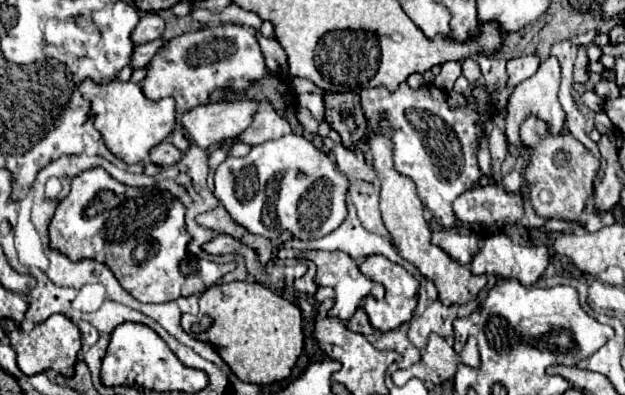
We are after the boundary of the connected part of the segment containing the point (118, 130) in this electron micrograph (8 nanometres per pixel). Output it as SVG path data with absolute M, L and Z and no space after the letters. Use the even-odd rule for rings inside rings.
M90 78L84 80L80 92L86 100L92 102L94 126L102 134L106 146L114 156L124 160L126 164L144 162L154 146L158 146L168 134L172 134L176 126L176 110L172 98L150 100L144 96L142 86L134 82L108 82L96 84Z

